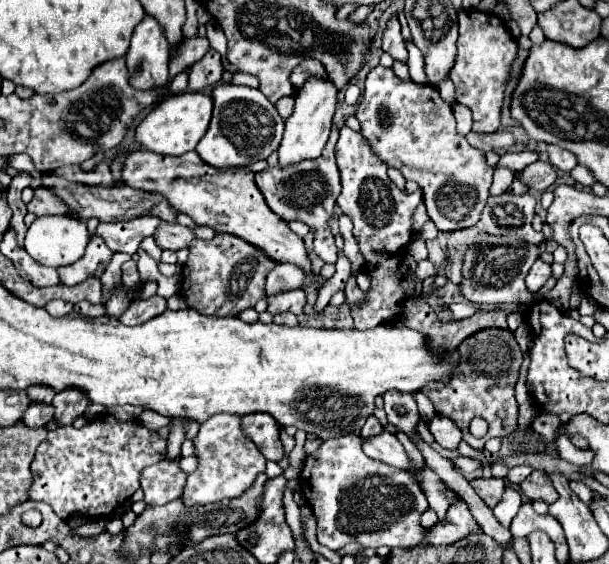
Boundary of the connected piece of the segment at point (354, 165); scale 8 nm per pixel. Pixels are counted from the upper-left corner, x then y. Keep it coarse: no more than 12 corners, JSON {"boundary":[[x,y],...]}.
{"boundary":[[343,126],[337,206],[371,274],[357,330],[403,312],[393,276],[411,242],[421,190],[387,176],[369,142]]}

